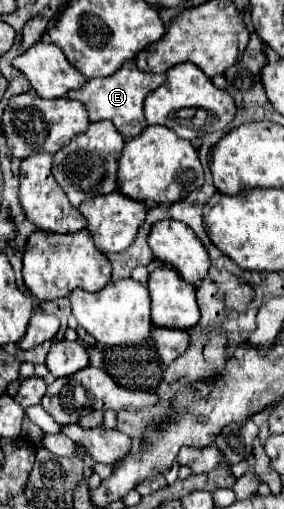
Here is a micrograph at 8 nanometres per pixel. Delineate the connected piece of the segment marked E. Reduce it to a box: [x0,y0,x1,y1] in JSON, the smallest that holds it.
[67,61,165,139]

